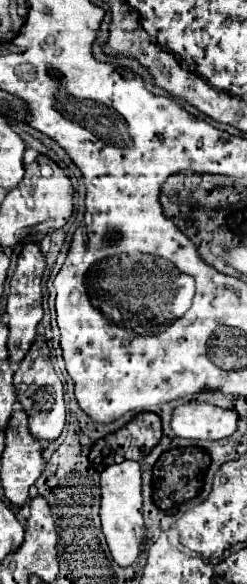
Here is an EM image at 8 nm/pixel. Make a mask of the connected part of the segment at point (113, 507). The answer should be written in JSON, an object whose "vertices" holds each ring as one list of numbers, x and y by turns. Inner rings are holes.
{"vertices":[[124,460,108,466,100,474,100,520,106,544,118,566,132,566,142,550,144,542,144,518,142,518,142,494,140,494,140,464]]}

